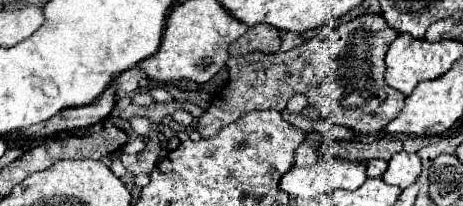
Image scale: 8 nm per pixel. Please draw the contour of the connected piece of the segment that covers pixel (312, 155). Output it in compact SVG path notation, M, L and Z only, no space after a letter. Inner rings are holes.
M303 142L303 144L295 150L295 164L297 164L297 166L311 166L311 164L315 164L317 158L319 158L319 156L317 156L317 150L315 150L313 144Z

